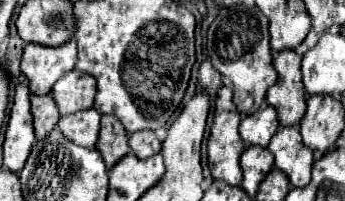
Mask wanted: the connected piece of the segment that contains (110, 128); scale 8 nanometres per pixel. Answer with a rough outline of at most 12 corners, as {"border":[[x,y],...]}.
{"border":[[113,115],[101,117],[99,149],[107,169],[131,151]]}

